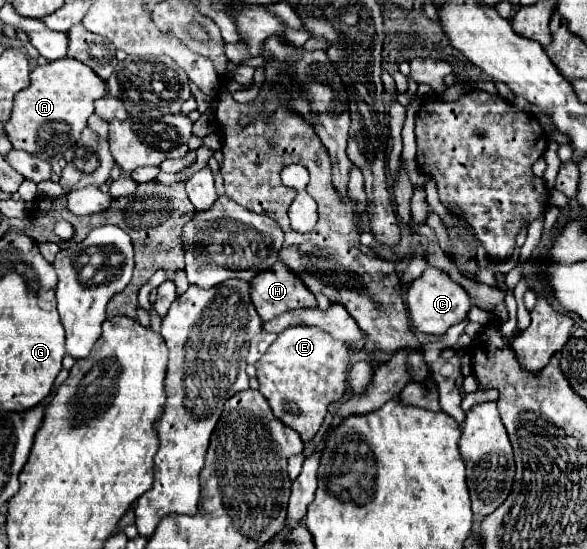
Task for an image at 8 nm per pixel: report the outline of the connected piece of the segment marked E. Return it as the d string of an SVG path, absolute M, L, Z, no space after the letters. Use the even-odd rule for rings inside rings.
M291 326L277 336L271 350L267 350L267 354L255 364L259 392L269 400L273 414L283 424L297 430L303 442L307 442L321 428L329 404L345 394L349 364L349 350L343 342L315 326ZM285 404L295 404L299 414L287 412Z

